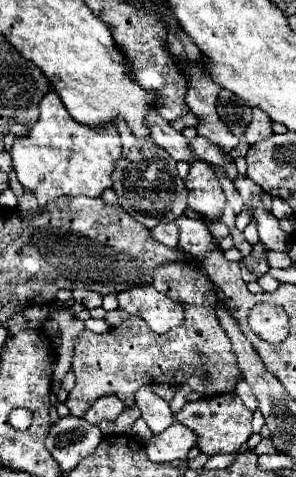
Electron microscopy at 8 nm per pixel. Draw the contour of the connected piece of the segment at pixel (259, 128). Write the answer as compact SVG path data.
M254 109L254 117L252 117L252 123L248 125L246 129L246 141L250 145L256 145L258 141L262 141L264 137L270 137L272 135L272 127L270 127L270 117L264 115L262 109Z

